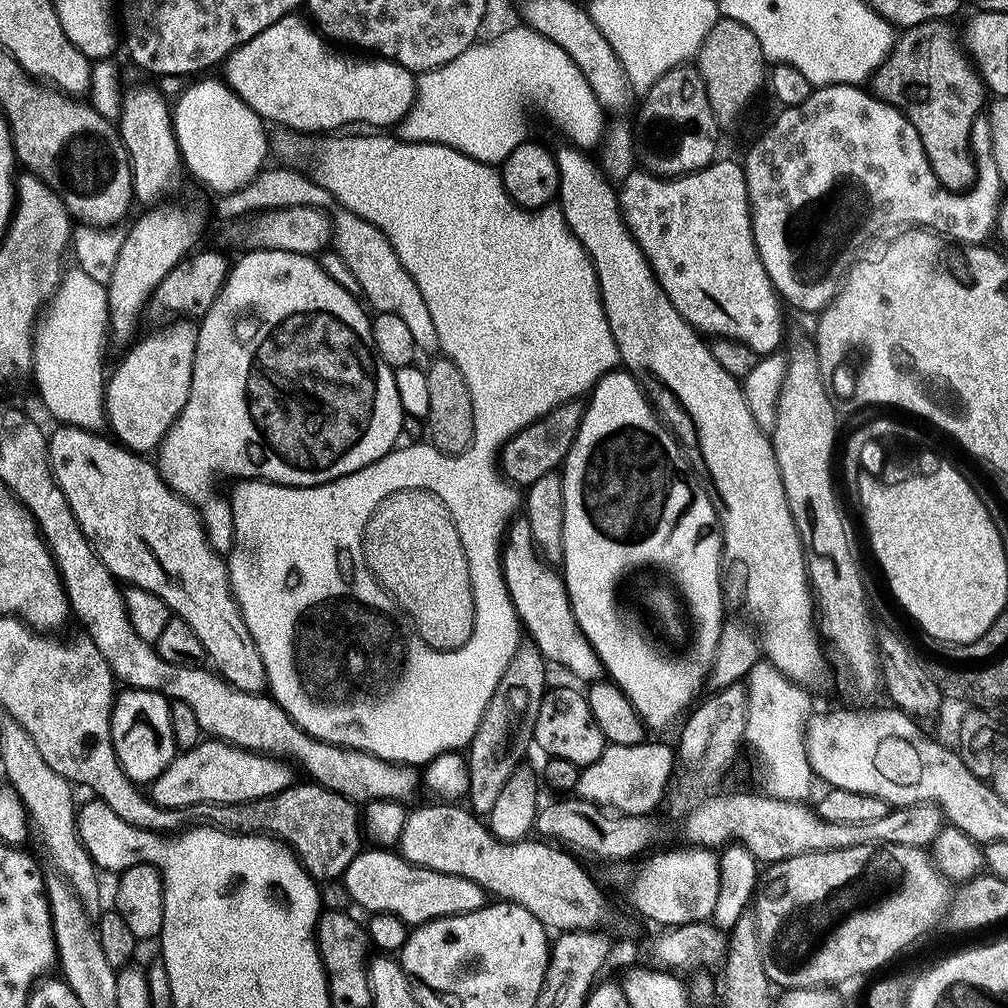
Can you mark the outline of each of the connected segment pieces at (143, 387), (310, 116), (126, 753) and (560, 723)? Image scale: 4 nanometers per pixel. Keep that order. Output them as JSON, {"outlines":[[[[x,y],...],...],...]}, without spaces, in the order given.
{"outlines":[[[[188,318],[165,324],[165,328],[131,345],[133,348],[121,358],[120,365],[110,372],[104,389],[104,414],[107,427],[112,427],[111,435],[137,454],[152,454],[159,449],[190,394],[197,325]]],[[[293,14],[284,16],[278,22],[274,22],[274,26],[266,26],[266,30],[262,30],[262,34],[258,34],[254,38],[250,38],[250,42],[246,42],[241,48],[236,49],[227,60],[223,61],[222,73],[223,79],[229,88],[232,88],[238,94],[238,98],[242,98],[242,102],[246,102],[246,106],[250,106],[260,116],[261,120],[280,124],[281,129],[291,130],[296,134],[305,134],[304,132],[320,132],[316,134],[332,134],[337,130],[344,130],[347,124],[373,124],[373,129],[388,130],[391,126],[399,125],[405,114],[412,108],[412,103],[416,98],[416,82],[417,77],[410,70],[406,70],[402,66],[398,66],[392,60],[383,58],[364,58],[368,60],[355,60],[352,56],[339,56],[336,52],[331,52],[327,48],[329,45],[322,39],[321,33],[307,19],[299,20],[299,15]]],[[[125,687],[112,705],[112,745],[122,770],[133,785],[151,785],[178,754],[176,728],[172,725],[172,712],[168,707],[167,696],[130,687]]],[[[556,688],[548,690],[538,711],[534,744],[545,752],[545,757],[565,759],[579,766],[593,764],[602,754],[606,741],[594,714],[590,714],[588,697],[576,688]]]]}

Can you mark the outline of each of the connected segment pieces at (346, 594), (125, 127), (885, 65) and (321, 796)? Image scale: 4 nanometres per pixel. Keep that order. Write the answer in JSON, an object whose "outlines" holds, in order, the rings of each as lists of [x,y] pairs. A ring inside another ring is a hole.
{"outlines":[[[[336,134],[331,138],[317,139],[320,141],[317,142],[316,149],[312,152],[312,164],[316,167],[314,180],[333,195],[334,201],[337,205],[345,207],[346,210],[353,211],[354,214],[360,215],[361,218],[366,220],[366,222],[370,222],[376,226],[378,230],[386,236],[391,246],[393,246],[394,252],[396,252],[398,258],[401,260],[402,266],[404,266],[409,274],[413,276],[414,282],[417,283],[419,290],[422,292],[422,296],[426,300],[426,306],[429,307],[430,317],[434,320],[434,326],[437,328],[438,342],[440,343],[439,351],[443,353],[447,359],[454,361],[458,366],[458,370],[462,370],[462,378],[466,378],[466,386],[470,386],[470,394],[474,397],[475,403],[478,405],[476,410],[476,425],[474,426],[476,439],[473,440],[470,448],[459,454],[439,452],[437,448],[433,448],[431,443],[428,442],[424,442],[424,444],[408,444],[405,448],[403,448],[403,446],[397,446],[382,458],[378,458],[378,462],[370,462],[370,466],[362,466],[362,470],[354,470],[354,474],[346,474],[337,480],[331,480],[325,484],[310,486],[309,488],[291,488],[285,484],[271,484],[269,480],[245,480],[237,483],[235,485],[237,487],[236,493],[234,493],[233,496],[230,496],[230,503],[232,506],[232,523],[236,534],[236,544],[238,545],[233,547],[230,553],[230,579],[232,582],[232,595],[236,597],[242,618],[246,622],[246,626],[250,630],[250,634],[256,640],[258,654],[262,654],[262,662],[266,666],[266,678],[268,679],[267,691],[270,693],[272,699],[280,703],[282,710],[286,710],[286,714],[290,714],[290,718],[304,731],[304,733],[306,733],[306,735],[314,737],[315,740],[324,740],[327,744],[338,744],[342,748],[356,748],[359,752],[368,752],[371,756],[377,756],[383,760],[391,760],[394,764],[403,764],[405,766],[427,766],[433,759],[435,759],[436,756],[442,755],[444,752],[455,752],[469,747],[471,740],[474,738],[475,731],[478,730],[479,722],[482,720],[483,714],[487,709],[487,704],[491,702],[491,696],[494,694],[495,688],[499,684],[499,680],[502,678],[506,668],[510,666],[511,660],[515,658],[515,650],[519,647],[522,641],[522,625],[520,619],[516,617],[514,602],[510,598],[510,594],[506,588],[506,578],[502,574],[502,566],[500,565],[500,549],[502,547],[504,534],[510,521],[521,511],[522,492],[517,485],[511,484],[509,480],[504,478],[503,471],[498,467],[500,449],[504,447],[504,443],[507,442],[511,436],[518,435],[526,426],[530,426],[535,420],[542,419],[547,412],[553,412],[559,404],[566,404],[570,400],[574,400],[583,397],[585,394],[591,393],[592,389],[596,387],[596,383],[600,381],[600,377],[607,376],[609,372],[613,371],[613,369],[620,364],[620,351],[614,342],[612,331],[608,325],[608,319],[604,313],[604,307],[600,301],[600,287],[596,281],[596,271],[592,265],[592,260],[588,257],[588,251],[580,245],[578,238],[570,230],[570,226],[566,222],[564,213],[559,207],[549,206],[547,208],[537,208],[535,210],[520,208],[506,194],[504,183],[500,181],[499,171],[497,171],[493,165],[478,162],[474,158],[470,158],[466,154],[462,154],[458,150],[454,150],[445,144],[413,144],[411,140],[401,140],[392,134],[372,135],[376,136],[344,136]],[[415,488],[422,490],[423,492],[433,492],[434,495],[438,497],[439,500],[442,501],[442,503],[450,510],[450,514],[456,523],[458,538],[462,542],[462,550],[468,559],[468,571],[472,573],[472,597],[476,603],[476,621],[474,622],[474,630],[470,634],[468,641],[464,643],[462,647],[456,648],[452,652],[440,652],[437,648],[429,646],[429,644],[427,644],[426,641],[416,633],[416,629],[412,627],[411,623],[403,622],[404,624],[396,624],[396,616],[398,617],[396,602],[388,595],[387,592],[384,591],[383,586],[377,582],[376,575],[368,569],[368,563],[364,557],[364,531],[370,522],[370,518],[374,514],[374,510],[378,510],[380,503],[386,498],[390,498],[390,494],[398,494],[399,492],[414,490]]],[[[159,87],[134,88],[123,93],[118,131],[126,146],[128,165],[132,171],[133,195],[144,206],[159,205],[167,197],[164,195],[180,184],[182,161],[176,131],[172,129],[172,114],[173,109]]],[[[947,19],[927,20],[903,29],[895,37],[888,57],[881,62],[878,70],[870,77],[872,95],[904,113],[904,117],[912,123],[914,130],[918,130],[918,138],[922,138],[922,146],[930,166],[944,178],[956,176],[959,172],[971,173],[973,171],[970,134],[974,122],[981,116],[986,104],[984,81],[981,80],[979,72],[966,55],[957,29],[955,32],[948,24],[951,23]]],[[[293,783],[276,795],[253,801],[246,810],[248,820],[253,831],[273,836],[287,844],[314,880],[332,882],[343,877],[350,862],[361,851],[360,812],[353,801],[336,791],[321,784],[303,783]]]]}

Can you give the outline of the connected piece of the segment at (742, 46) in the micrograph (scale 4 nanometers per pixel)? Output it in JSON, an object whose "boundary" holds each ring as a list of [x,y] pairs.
{"boundary":[[[717,19],[710,34],[706,34],[706,42],[702,42],[694,57],[694,66],[706,82],[706,94],[710,110],[714,110],[716,115],[716,123],[724,130],[728,130],[751,106],[760,87],[763,89],[766,84],[766,61],[762,46],[758,46],[758,38],[754,38],[754,34],[750,34],[750,30],[746,30],[746,26],[737,20]]]}

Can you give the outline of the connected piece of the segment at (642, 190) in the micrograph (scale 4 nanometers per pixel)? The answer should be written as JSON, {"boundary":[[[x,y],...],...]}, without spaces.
{"boundary":[[[720,158],[696,172],[671,178],[655,176],[647,170],[633,170],[619,181],[618,195],[626,226],[648,259],[666,298],[674,302],[674,310],[682,314],[690,327],[708,338],[737,340],[758,354],[772,354],[779,349],[776,347],[784,336],[780,318],[782,301],[766,274],[766,266],[760,261],[754,242],[746,178],[737,161],[735,164]]]}

